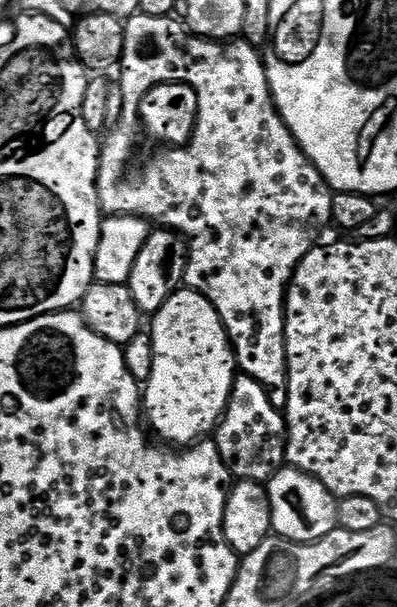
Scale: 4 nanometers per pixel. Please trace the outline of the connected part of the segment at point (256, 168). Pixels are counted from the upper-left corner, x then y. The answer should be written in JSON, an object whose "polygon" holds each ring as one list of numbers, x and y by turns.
{"polygon":[[209,39,206,45,199,45,196,84,198,86,196,91,199,100,199,114,195,124,195,133,191,138,195,141,195,157,199,157,199,165,203,165,203,173,191,173,188,170,187,177,195,177,195,181,203,181,203,193,207,193,207,197,195,197,195,201,199,201,199,205,195,205,195,213,199,213,199,221,195,221,195,225,191,225,191,237,187,250,187,270,183,280,186,288,205,295,205,299,209,299,213,303,217,315,221,315,221,323,227,328,227,334,235,352,236,366,246,376,257,379,257,383,265,386,273,407,283,411,287,407,287,352,285,351,287,287,290,285,291,276,295,274,295,269,301,263,301,259,305,259,307,252,315,248,320,240,319,232,326,225,332,224,331,198,333,190,321,175,321,171,317,171,314,163,305,155,305,151,299,146,297,139,289,131,285,119,279,113,279,108,275,105,269,87,264,54,256,46,251,45,246,39,231,39,226,43]]}

